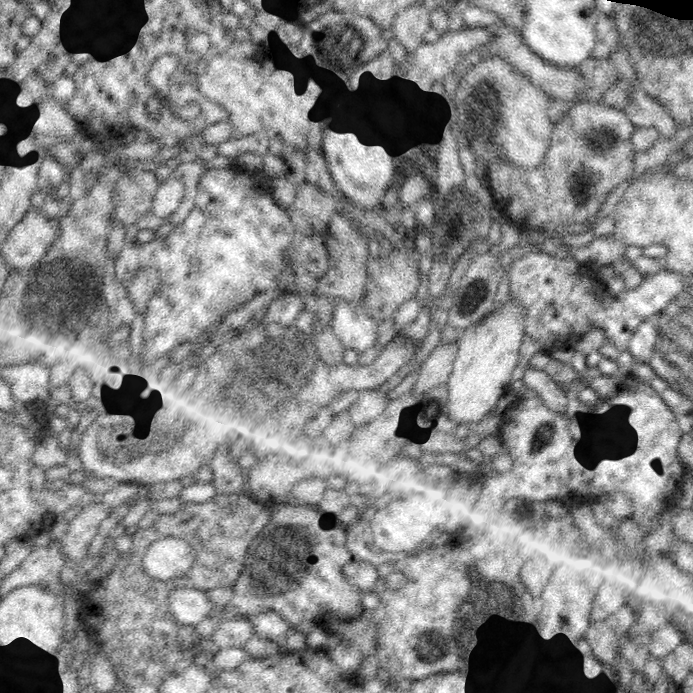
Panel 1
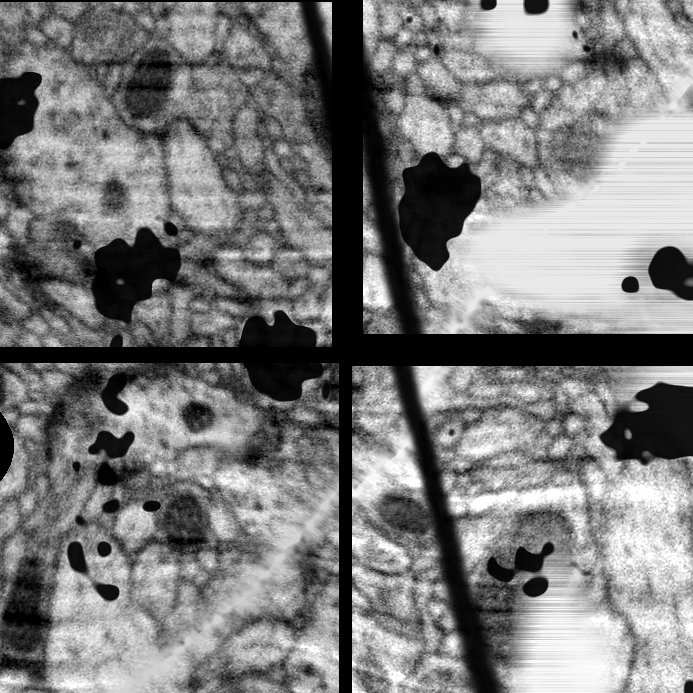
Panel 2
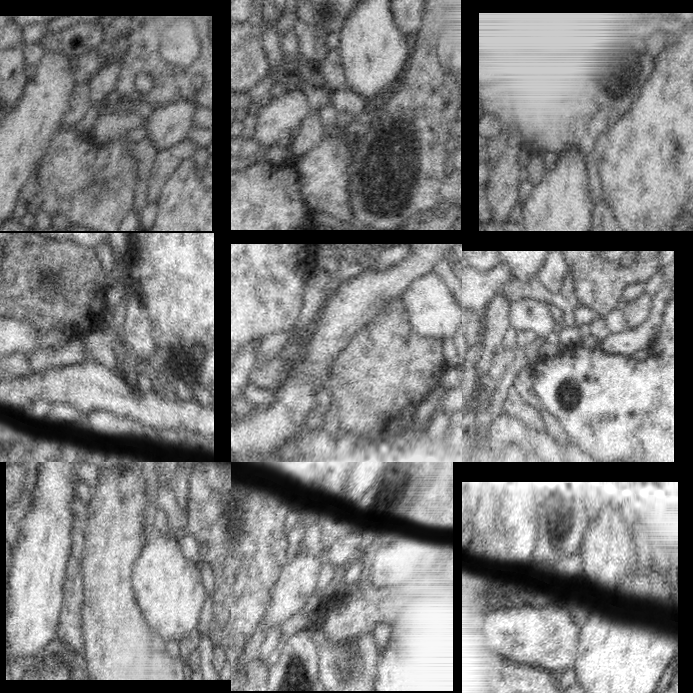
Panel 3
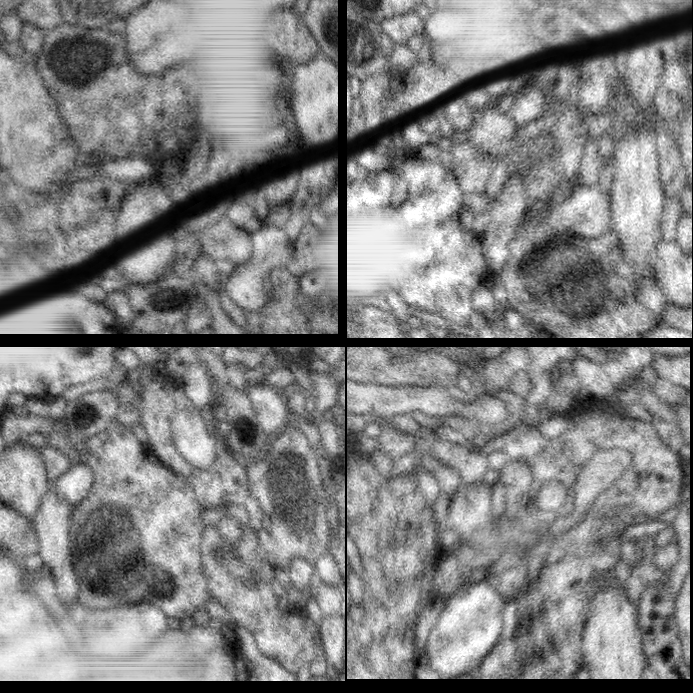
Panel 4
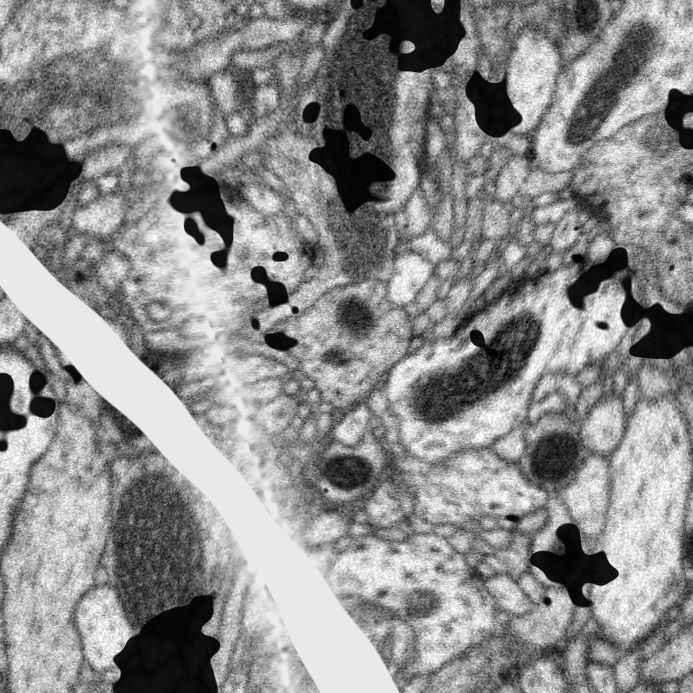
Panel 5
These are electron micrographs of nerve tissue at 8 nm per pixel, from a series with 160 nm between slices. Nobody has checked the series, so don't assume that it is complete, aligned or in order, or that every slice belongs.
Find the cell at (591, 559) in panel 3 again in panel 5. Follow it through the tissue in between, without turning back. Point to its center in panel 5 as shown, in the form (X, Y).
(601, 429)

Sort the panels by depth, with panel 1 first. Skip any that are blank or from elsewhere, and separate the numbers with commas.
1, 4, 3, 2, 5

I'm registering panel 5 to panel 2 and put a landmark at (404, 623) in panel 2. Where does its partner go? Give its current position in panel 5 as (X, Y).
(376, 557)

